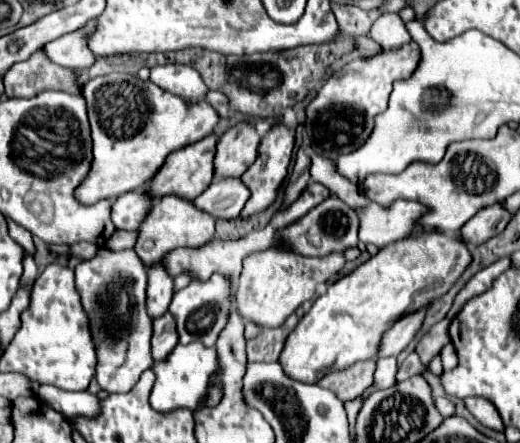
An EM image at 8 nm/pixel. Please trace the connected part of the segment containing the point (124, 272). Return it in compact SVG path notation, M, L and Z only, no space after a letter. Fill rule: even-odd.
M105 249L99 257L85 259L75 267L75 287L81 297L81 305L89 319L91 337L97 345L97 375L101 389L109 393L127 393L141 377L143 371L151 369L151 335L153 321L147 313L145 287L147 267L133 249L109 251ZM119 347L127 347L125 355Z

